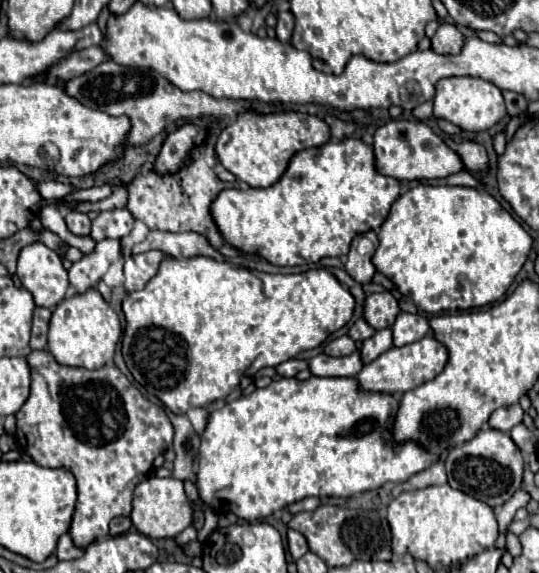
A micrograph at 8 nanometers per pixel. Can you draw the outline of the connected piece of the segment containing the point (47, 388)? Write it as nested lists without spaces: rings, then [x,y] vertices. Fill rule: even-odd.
[[[31,351],[27,355],[31,369],[31,395],[17,411],[17,447],[43,467],[69,467],[77,479],[77,505],[71,521],[71,537],[77,547],[87,547],[95,539],[101,541],[109,535],[109,523],[117,517],[127,517],[133,509],[133,489],[149,477],[153,459],[165,453],[173,441],[173,425],[163,407],[151,403],[129,379],[107,363],[97,371],[63,367],[49,351]]]

